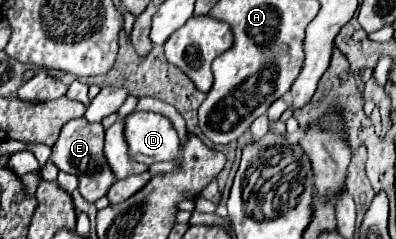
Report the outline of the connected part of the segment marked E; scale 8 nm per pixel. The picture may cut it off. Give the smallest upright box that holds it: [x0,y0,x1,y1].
[50,116,116,202]

